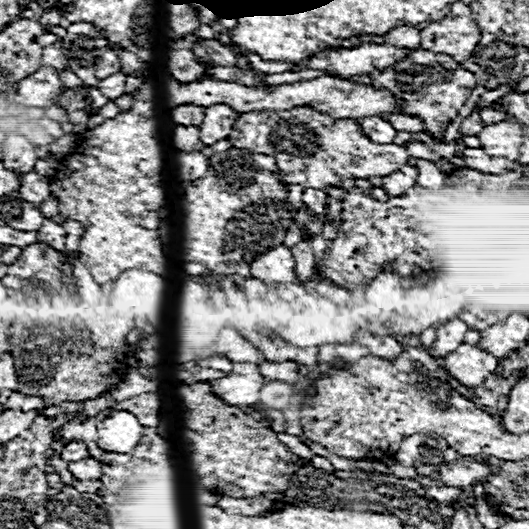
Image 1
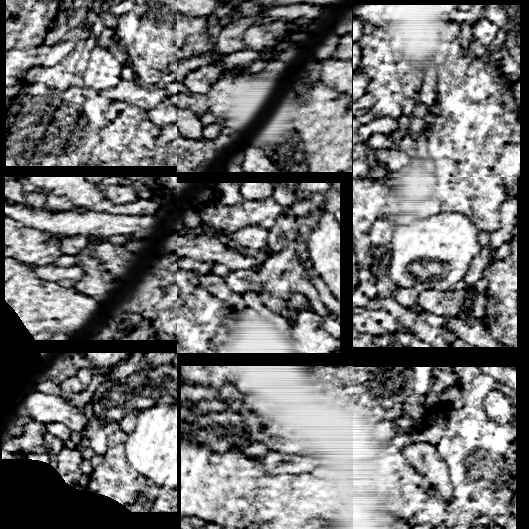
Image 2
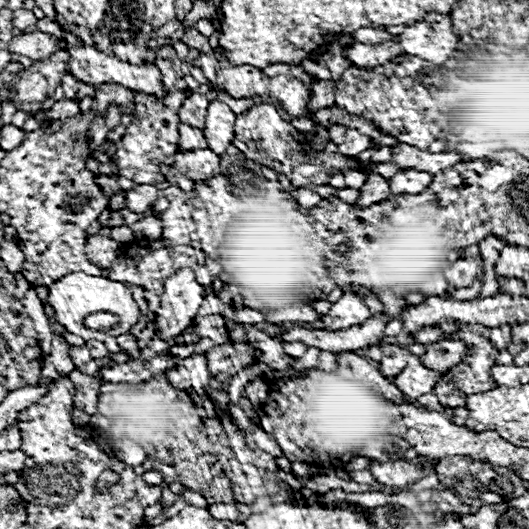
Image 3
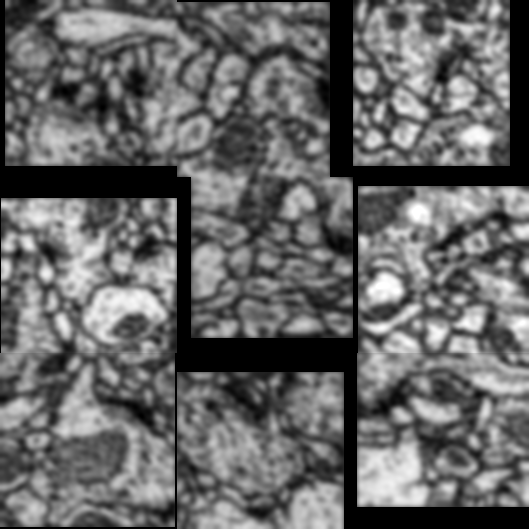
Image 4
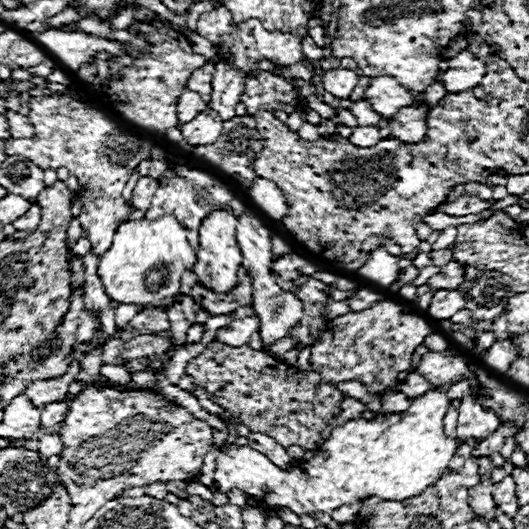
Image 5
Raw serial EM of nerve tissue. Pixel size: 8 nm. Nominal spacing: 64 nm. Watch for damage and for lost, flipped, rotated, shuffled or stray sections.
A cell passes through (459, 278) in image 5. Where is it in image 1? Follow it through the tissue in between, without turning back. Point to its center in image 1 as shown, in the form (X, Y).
(500, 339)

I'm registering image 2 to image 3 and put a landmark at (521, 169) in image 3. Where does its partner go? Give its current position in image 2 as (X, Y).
(68, 98)

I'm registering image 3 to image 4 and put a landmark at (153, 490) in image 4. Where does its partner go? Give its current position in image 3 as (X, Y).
(116, 518)

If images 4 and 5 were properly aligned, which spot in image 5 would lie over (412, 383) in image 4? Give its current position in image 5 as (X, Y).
(426, 345)

